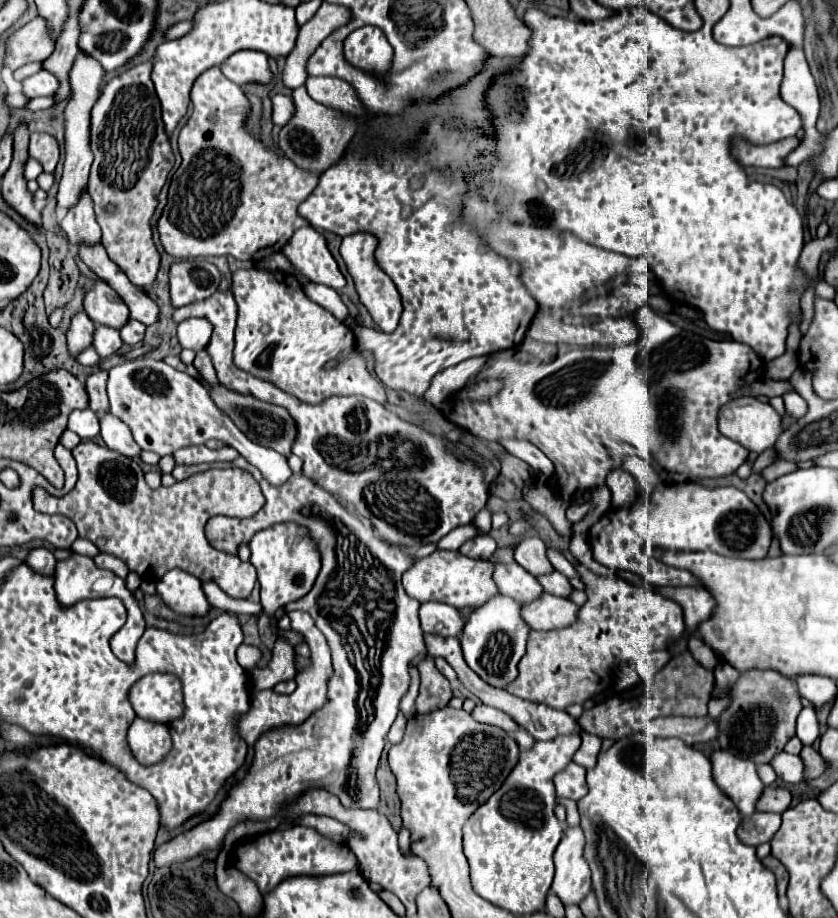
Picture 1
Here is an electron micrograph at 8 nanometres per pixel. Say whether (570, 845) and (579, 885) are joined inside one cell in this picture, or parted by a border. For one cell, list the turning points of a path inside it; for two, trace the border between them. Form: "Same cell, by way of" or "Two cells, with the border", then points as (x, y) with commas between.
Same cell, by way of (575, 858)

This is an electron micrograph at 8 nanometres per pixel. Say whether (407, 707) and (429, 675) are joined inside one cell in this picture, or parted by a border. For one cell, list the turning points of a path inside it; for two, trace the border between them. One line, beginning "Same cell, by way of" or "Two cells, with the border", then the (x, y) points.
Two cells, with the border (415, 714), (415, 700), (419, 693), (420, 684), (420, 678), (417, 668)

